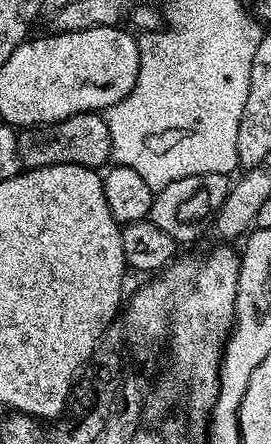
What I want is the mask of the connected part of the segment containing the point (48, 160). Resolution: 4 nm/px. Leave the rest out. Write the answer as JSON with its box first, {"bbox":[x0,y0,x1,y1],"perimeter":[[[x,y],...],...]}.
{"bbox":[17,112,111,170],"perimeter":[[[97,112],[76,114],[67,120],[59,120],[46,126],[31,126],[17,134],[18,163],[30,170],[59,164],[75,164],[85,166],[88,170],[97,170],[104,167],[110,158],[111,132],[107,132],[104,117]]]}

